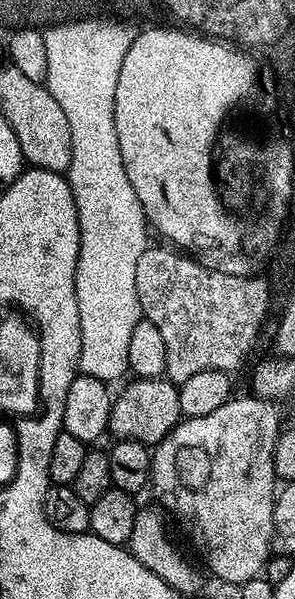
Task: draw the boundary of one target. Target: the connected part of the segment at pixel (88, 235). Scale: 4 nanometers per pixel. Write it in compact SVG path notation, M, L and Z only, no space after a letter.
M85 18L43 29L48 67L46 86L50 94L54 94L54 102L62 106L66 122L70 122L72 161L66 179L74 194L80 231L78 266L74 274L78 322L82 330L79 371L105 382L113 382L128 372L130 338L134 335L134 326L138 326L142 319L134 273L138 258L142 258L150 246L150 225L144 218L138 194L134 194L134 186L130 186L130 178L126 178L122 150L118 150L118 130L114 126L114 90L118 86L118 70L122 70L122 58L126 58L126 50L130 50L134 35L134 28L119 22L116 18Z

